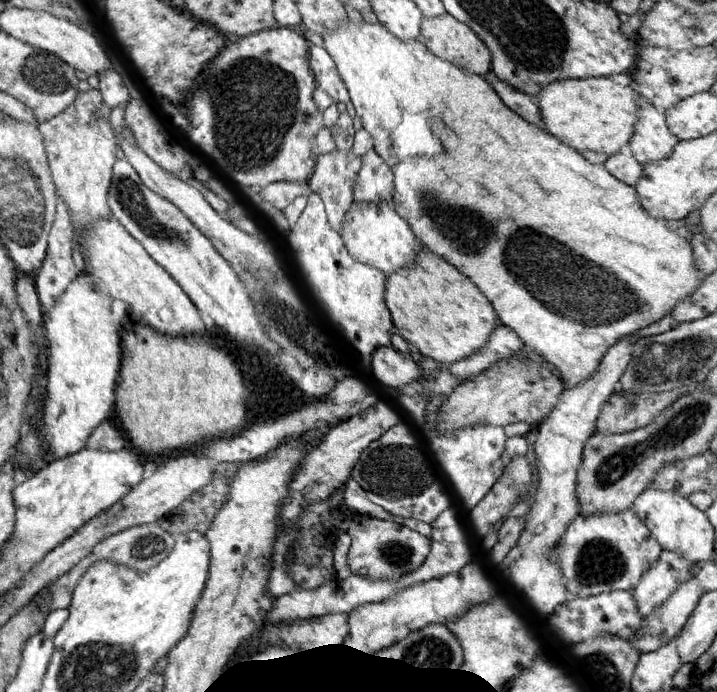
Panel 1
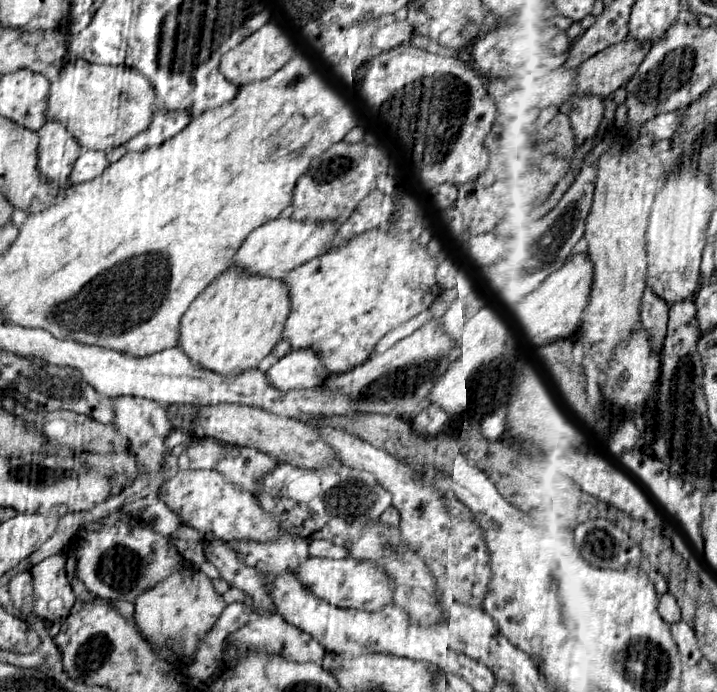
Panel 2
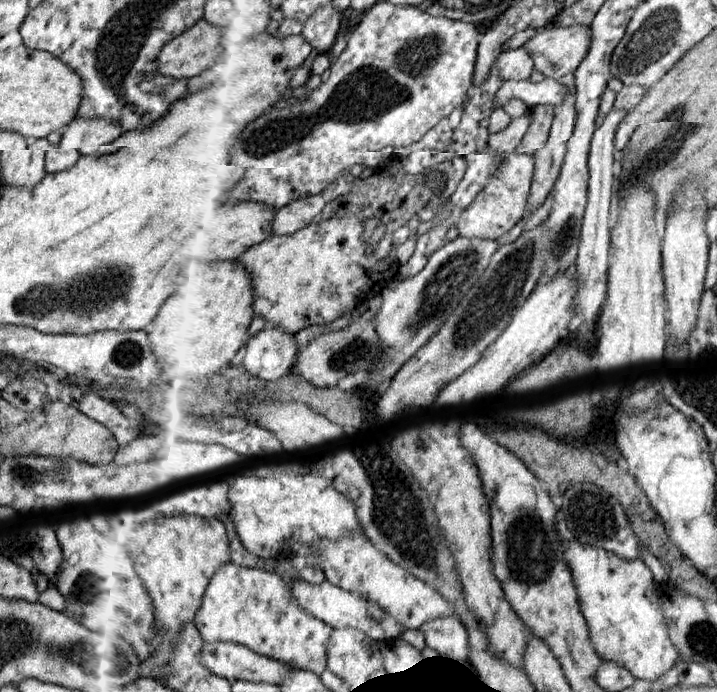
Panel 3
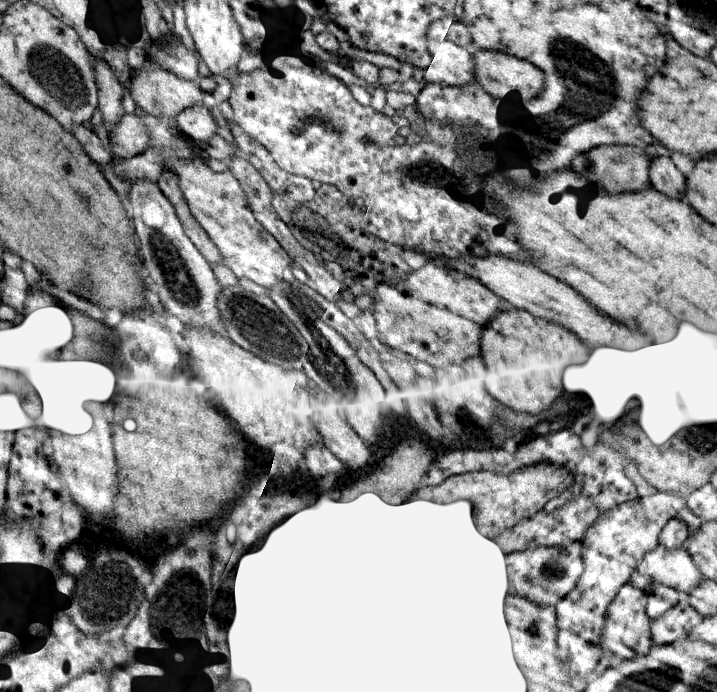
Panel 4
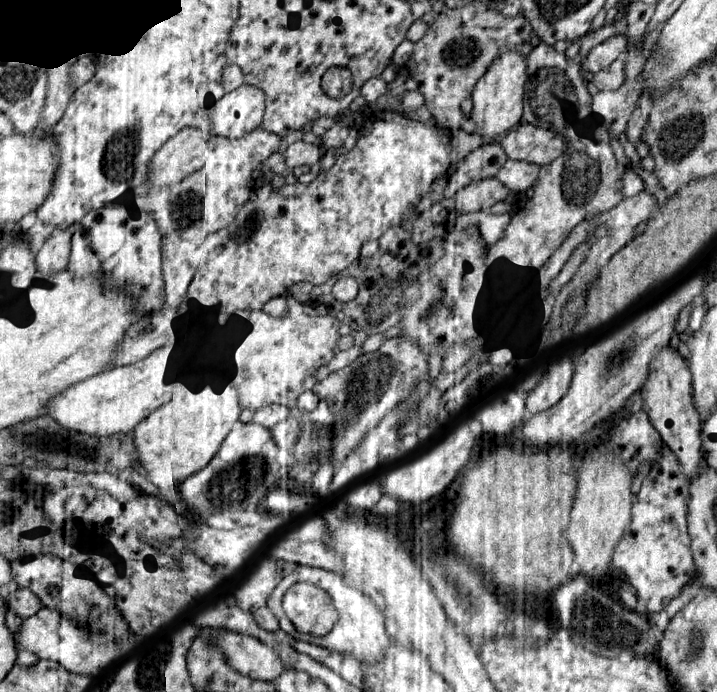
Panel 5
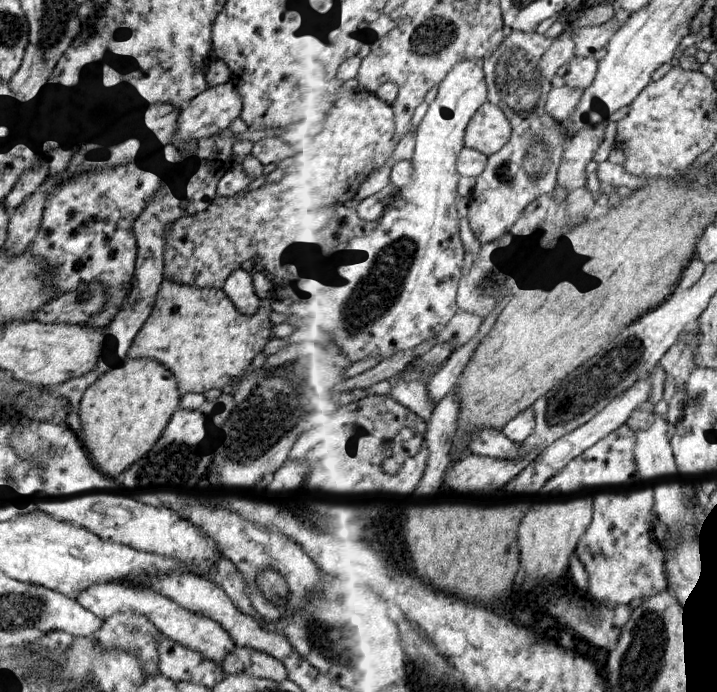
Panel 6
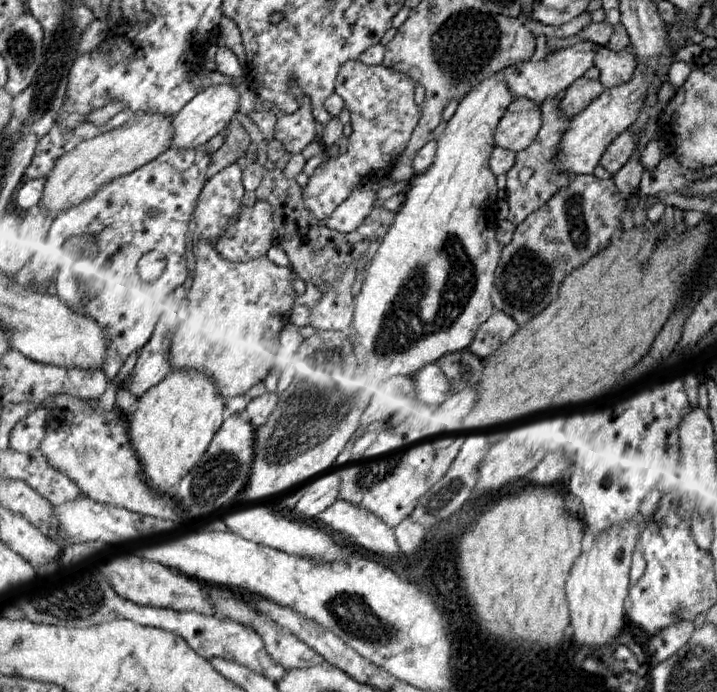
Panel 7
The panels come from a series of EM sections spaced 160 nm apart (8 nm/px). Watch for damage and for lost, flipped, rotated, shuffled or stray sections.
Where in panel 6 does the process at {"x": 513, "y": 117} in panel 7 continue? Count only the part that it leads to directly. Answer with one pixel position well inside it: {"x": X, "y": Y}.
{"x": 489, "y": 129}

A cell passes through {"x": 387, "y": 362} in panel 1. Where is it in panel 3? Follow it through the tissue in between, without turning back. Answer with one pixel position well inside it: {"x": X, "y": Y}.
{"x": 270, "y": 354}

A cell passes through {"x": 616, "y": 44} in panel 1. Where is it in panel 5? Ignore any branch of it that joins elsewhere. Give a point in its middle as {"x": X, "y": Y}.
{"x": 161, "y": 66}

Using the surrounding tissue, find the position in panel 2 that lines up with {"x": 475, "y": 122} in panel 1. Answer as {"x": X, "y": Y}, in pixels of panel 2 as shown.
{"x": 236, "y": 121}

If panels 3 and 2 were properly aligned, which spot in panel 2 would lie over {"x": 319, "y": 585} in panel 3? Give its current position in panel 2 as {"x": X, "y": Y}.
{"x": 328, "y": 649}

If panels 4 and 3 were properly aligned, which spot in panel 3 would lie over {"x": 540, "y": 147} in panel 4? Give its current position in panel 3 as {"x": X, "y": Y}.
{"x": 146, "y": 138}

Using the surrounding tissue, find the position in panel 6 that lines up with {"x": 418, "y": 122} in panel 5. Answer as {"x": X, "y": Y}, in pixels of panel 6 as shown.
{"x": 388, "y": 98}

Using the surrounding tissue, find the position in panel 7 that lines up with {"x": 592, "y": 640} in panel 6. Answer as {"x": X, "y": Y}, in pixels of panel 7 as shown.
{"x": 648, "y": 647}

